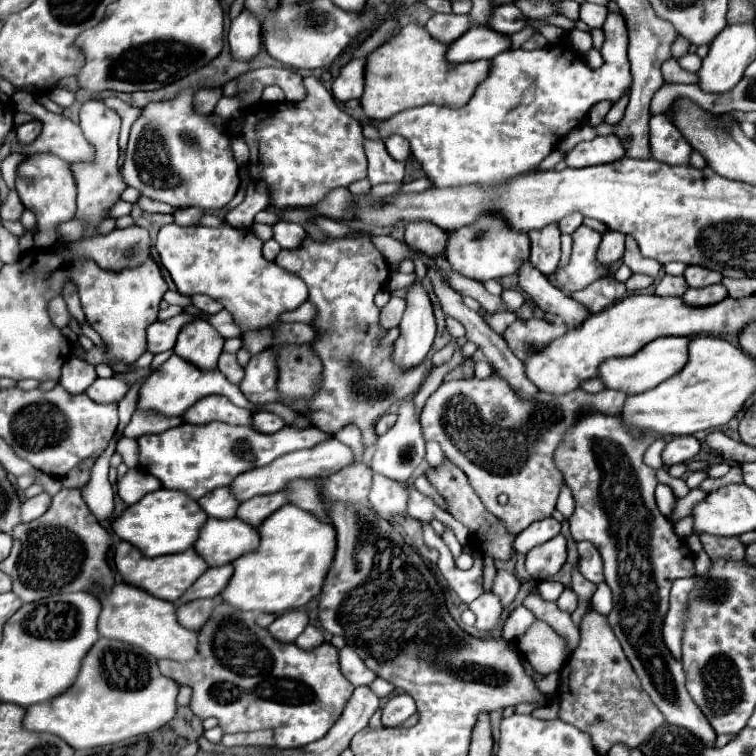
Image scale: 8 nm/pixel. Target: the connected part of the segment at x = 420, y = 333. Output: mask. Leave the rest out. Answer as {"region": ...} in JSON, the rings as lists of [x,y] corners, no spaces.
{"region":[[[417,279],[407,289],[407,309],[401,319],[401,335],[395,341],[393,363],[409,369],[423,363],[435,339],[435,315],[431,299]]]}

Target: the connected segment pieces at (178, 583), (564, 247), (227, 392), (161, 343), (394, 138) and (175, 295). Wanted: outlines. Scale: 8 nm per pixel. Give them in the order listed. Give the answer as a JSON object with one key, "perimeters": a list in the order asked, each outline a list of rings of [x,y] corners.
{"perimeters":[[[[121,541],[115,547],[115,567],[121,573],[125,583],[133,583],[135,587],[141,587],[147,593],[165,601],[177,601],[209,569],[209,565],[203,561],[203,557],[195,549],[151,559],[151,557],[145,557],[137,547],[133,547],[127,541]]],[[[569,234],[561,235],[561,258],[558,267],[564,268],[570,259],[571,255],[571,237]]],[[[171,355],[145,383],[143,383],[143,387],[141,387],[141,399],[139,399],[139,407],[137,409],[143,409],[143,411],[159,411],[159,413],[163,413],[163,415],[183,415],[193,403],[197,403],[199,399],[203,399],[203,397],[207,397],[207,395],[225,395],[227,399],[231,399],[231,403],[235,403],[235,405],[239,405],[239,407],[245,407],[245,409],[255,409],[255,411],[259,411],[257,407],[253,407],[253,403],[249,403],[247,399],[245,399],[245,395],[241,395],[241,389],[237,387],[237,385],[233,385],[233,383],[229,383],[229,379],[225,379],[225,375],[221,375],[221,371],[217,371],[217,369],[213,369],[213,371],[201,371],[199,367],[193,367],[193,363],[189,363],[189,361],[185,361],[185,359],[181,359],[179,355]]],[[[183,311],[183,313],[171,317],[167,321],[155,321],[153,325],[149,325],[147,327],[147,351],[149,353],[161,353],[161,351],[173,349],[175,341],[177,341],[177,333],[191,319],[195,319],[195,317]]],[[[391,135],[387,141],[385,141],[385,147],[387,147],[387,153],[395,159],[395,161],[401,161],[405,163],[411,155],[411,147],[409,147],[409,141],[401,135]]],[[[168,290],[163,299],[166,300],[170,305],[178,305],[183,309],[191,305],[191,298],[181,295],[176,290]]]]}

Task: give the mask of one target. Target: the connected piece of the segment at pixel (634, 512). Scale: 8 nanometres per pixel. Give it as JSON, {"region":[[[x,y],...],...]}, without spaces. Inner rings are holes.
{"region":[[[587,407],[577,415],[575,423],[563,435],[553,461],[575,497],[575,513],[569,519],[573,539],[591,541],[603,559],[605,583],[613,591],[613,609],[607,619],[617,639],[621,641],[621,647],[641,681],[641,687],[651,697],[651,701],[657,703],[657,709],[671,725],[687,727],[693,735],[711,745],[715,741],[715,733],[685,689],[685,673],[681,661],[673,659],[671,651],[661,641],[661,623],[669,609],[669,589],[679,577],[695,577],[695,565],[691,549],[673,533],[673,525],[669,523],[669,519],[661,515],[661,511],[657,511],[653,495],[657,487],[655,469],[643,463],[643,455],[653,441],[653,435],[641,435],[641,439],[633,439],[633,435],[625,431],[625,423],[621,423],[619,415],[605,415],[597,409]]]}

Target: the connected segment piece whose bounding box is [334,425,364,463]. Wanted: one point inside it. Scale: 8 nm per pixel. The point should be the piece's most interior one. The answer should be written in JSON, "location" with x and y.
{"location":[350,435]}

